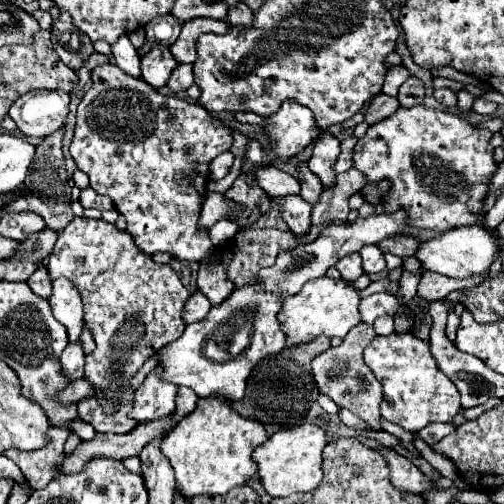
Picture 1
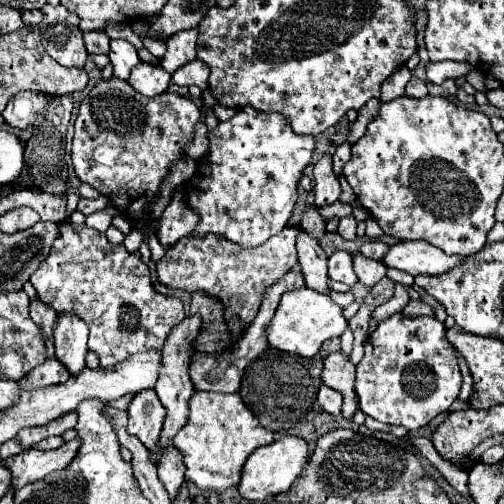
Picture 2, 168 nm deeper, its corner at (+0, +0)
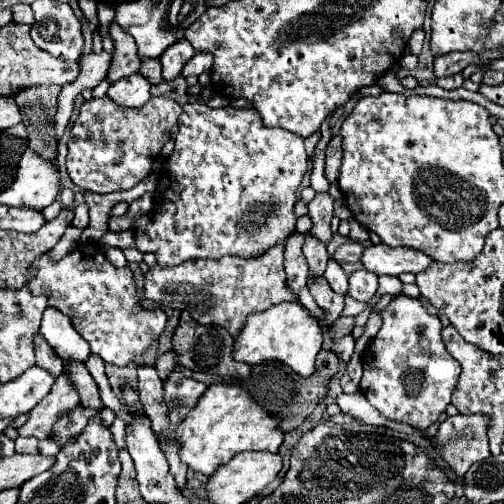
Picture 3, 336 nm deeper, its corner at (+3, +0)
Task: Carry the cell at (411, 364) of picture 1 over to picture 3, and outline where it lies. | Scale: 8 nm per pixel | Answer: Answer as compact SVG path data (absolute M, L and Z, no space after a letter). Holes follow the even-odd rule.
M398 294L396 300L382 310L382 328L360 358L364 368L360 392L384 418L426 430L450 404L460 366L458 360L446 352L440 332L440 318L428 314L416 298Z

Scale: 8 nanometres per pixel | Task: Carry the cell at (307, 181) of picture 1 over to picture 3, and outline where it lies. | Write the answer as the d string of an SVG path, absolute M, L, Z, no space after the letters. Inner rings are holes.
M310 232L304 234L304 246L302 252L308 260L310 266L310 276L322 276L326 262L328 262L328 252L326 252L326 244L322 240L318 240L316 236L312 236Z

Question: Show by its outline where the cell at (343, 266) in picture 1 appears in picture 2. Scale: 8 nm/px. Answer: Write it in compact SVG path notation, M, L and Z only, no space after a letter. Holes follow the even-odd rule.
M335 252L329 256L329 276L337 282L345 282L347 286L353 286L357 282L357 276L353 272L353 258L349 252Z

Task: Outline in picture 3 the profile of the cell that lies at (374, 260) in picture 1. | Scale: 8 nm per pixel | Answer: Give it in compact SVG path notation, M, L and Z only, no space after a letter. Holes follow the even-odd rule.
M360 268L350 274L350 288L348 294L360 302L370 302L370 298L378 290L378 276L374 272L368 272L366 268Z

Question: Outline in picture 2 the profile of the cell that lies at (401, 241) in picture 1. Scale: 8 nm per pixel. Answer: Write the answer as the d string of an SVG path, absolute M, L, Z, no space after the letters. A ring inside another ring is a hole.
M367 240L363 242L363 246L359 248L359 252L365 256L365 258L373 258L373 260L381 260L387 252L387 244L379 242L379 240Z

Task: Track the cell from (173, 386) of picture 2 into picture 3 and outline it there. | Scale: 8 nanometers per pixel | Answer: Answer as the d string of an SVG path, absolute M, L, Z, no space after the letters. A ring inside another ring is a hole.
M174 348L166 350L164 354L160 354L158 360L156 360L156 364L154 364L154 368L158 370L158 376L160 376L162 382L168 380L168 376L172 374L172 370L174 370L176 366L178 366L178 352L176 352Z

